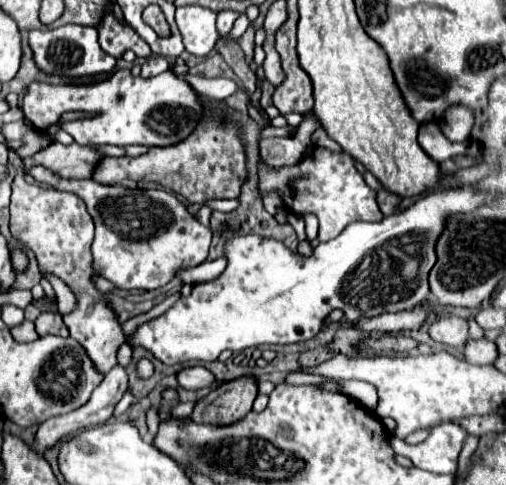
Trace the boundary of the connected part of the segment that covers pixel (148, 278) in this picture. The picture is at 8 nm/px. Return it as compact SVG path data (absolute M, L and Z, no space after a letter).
M24 167L26 175L32 175L40 183L48 183L54 189L70 191L78 195L96 225L92 241L94 269L116 283L120 289L144 289L152 291L176 277L178 271L196 267L208 257L212 239L210 227L202 225L188 213L172 193L164 189L126 189L120 185L102 185L94 179L62 179L46 167Z

